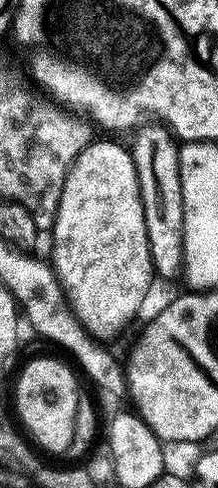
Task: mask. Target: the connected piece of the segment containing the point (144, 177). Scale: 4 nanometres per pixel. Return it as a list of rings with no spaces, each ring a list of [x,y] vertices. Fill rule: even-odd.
[[[161,125],[142,126],[135,139],[135,144],[130,144],[131,159],[135,162],[137,173],[137,185],[141,193],[141,205],[145,213],[145,229],[149,237],[149,253],[151,263],[155,266],[155,275],[163,279],[180,278],[184,270],[183,263],[183,226],[185,225],[185,205],[181,193],[181,173],[179,172],[179,149],[180,144],[174,135]]]

